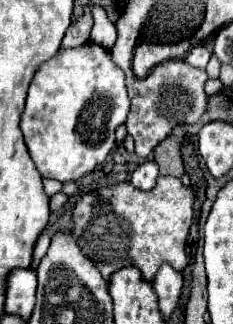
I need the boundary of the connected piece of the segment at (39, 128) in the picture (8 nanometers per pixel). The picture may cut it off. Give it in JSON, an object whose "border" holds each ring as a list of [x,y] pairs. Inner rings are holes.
{"border":[[[86,42],[78,48],[58,50],[58,54],[46,64],[42,64],[42,68],[36,72],[28,90],[26,110],[20,122],[28,152],[42,178],[76,182],[86,174],[90,174],[98,164],[106,160],[112,146],[116,144],[114,130],[126,122],[128,108],[130,104],[128,104],[128,94],[124,84],[124,72],[112,62],[110,52],[106,48]]]}

